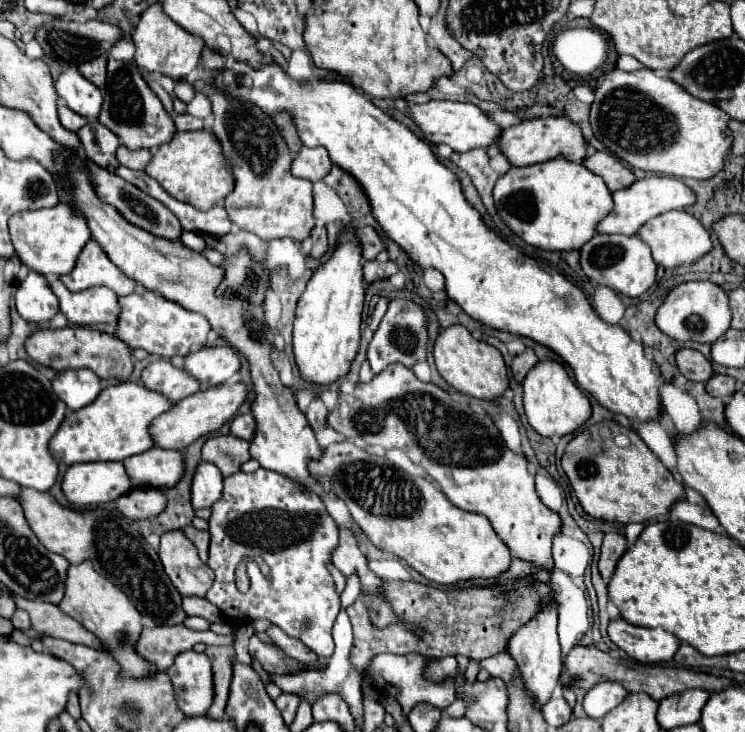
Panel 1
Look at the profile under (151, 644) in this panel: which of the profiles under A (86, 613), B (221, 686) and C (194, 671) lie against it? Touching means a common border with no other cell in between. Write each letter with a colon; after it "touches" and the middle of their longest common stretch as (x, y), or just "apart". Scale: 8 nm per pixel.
A: touches (143, 655)
B: touches (219, 645)
C: touches (175, 656)

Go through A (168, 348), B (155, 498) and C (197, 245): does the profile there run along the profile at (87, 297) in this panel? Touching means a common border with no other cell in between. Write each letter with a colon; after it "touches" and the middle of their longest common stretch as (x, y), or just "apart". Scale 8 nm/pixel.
A: touches (118, 308)
B: apart
C: apart

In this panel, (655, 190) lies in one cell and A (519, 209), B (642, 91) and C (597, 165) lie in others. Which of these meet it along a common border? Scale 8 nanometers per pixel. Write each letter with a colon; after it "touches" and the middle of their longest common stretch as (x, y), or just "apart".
A: touches (606, 215)
B: touches (668, 175)
C: touches (624, 187)

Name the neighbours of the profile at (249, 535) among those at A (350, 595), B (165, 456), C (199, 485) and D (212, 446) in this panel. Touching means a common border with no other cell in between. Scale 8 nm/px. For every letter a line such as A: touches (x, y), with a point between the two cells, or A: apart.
A: touches (340, 601)
B: apart
C: touches (221, 492)
D: touches (232, 473)

